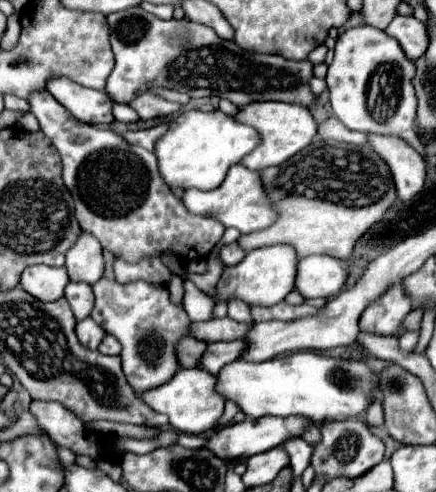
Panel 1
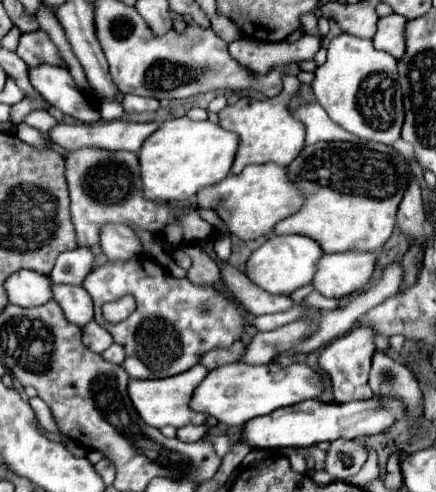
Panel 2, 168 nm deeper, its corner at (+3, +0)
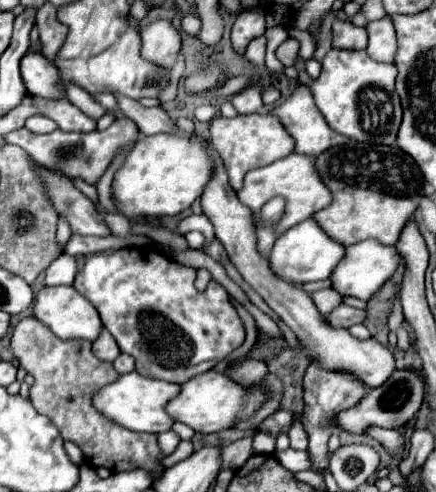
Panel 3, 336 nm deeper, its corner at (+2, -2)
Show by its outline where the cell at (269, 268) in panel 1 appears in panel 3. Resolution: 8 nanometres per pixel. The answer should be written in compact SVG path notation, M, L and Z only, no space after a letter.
M309 218L289 228L285 234L277 238L269 254L269 262L271 262L273 272L279 278L291 280L295 284L305 284L305 282L315 282L315 280L327 280L343 256L345 256L345 246L329 238L325 230L321 230L321 226L313 218Z

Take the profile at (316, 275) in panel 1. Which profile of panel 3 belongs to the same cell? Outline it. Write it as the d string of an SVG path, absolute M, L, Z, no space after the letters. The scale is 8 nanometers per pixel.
M363 240L359 244L353 244L347 248L345 258L331 274L333 288L343 296L357 296L361 300L369 300L381 286L393 278L397 266L401 262L401 254L395 246L385 246L379 240Z

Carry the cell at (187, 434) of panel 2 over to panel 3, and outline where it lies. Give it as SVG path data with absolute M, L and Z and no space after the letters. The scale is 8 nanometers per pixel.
M182 440L180 441L179 445L177 446L176 450L173 454L166 456L162 461L161 464L165 468L169 468L181 460L186 459L193 453L193 445L190 440Z

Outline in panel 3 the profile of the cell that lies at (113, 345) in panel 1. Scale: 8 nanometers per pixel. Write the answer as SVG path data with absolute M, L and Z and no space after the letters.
M121 354L121 356L113 362L113 366L115 366L115 370L117 370L119 374L127 374L127 372L133 372L133 370L135 370L135 362L133 362L133 358L127 356L127 354Z

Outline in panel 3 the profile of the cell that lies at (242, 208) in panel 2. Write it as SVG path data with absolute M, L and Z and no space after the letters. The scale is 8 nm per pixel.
M289 154L265 168L257 168L257 170L251 170L247 172L245 176L245 186L243 190L237 192L239 200L243 204L247 204L253 212L257 212L269 198L273 196L283 196L287 200L287 206L285 206L285 214L283 218L277 222L277 232L283 234L285 230L289 230L291 226L311 218L315 212L319 212L321 208L327 208L331 204L331 192L329 188L325 188L315 164L313 164L313 156L305 156L305 154Z

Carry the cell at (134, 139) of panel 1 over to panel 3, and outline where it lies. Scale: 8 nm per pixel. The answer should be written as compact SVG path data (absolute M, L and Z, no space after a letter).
M117 118L103 132L93 130L93 132L85 134L85 132L61 132L61 130L53 130L51 134L35 134L35 132L29 132L27 128L21 128L21 130L15 130L15 132L7 134L5 140L9 144L21 146L39 166L43 166L47 170L61 172L61 174L65 174L71 180L81 178L87 184L95 184L103 176L103 172L107 170L113 154L119 148L131 148L131 144L137 140L137 136L139 136L139 128L133 124L133 120Z

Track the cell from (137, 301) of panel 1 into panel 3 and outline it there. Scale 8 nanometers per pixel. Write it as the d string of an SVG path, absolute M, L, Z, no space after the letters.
M121 248L115 252L99 252L87 258L85 266L77 272L73 288L83 294L97 308L103 326L113 334L121 352L135 358L137 372L149 378L159 378L173 384L183 384L195 374L215 368L221 360L229 358L245 340L245 328L235 308L229 302L227 290L211 280L205 292L195 288L197 270L175 260L169 260L157 248Z

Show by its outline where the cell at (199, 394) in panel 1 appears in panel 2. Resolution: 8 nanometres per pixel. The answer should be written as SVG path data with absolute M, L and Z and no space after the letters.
M196 364L196 366L192 366L192 370L186 370L184 374L176 374L176 376L162 378L162 380L130 380L128 394L130 394L134 408L142 416L142 420L154 428L162 428L166 424L170 424L174 428L182 428L188 424L204 424L208 414L194 412L188 406L188 402L192 398L192 392L196 390L196 386L202 382L202 378L206 374L208 374L208 370L200 364Z

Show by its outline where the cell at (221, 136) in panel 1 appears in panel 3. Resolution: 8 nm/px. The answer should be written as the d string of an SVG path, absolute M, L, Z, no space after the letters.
M171 134L141 136L113 176L115 208L129 220L177 216L201 196L211 172L213 162L199 142Z

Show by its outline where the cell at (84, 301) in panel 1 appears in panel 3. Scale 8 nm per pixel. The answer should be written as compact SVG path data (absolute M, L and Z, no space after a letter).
M45 286L37 292L35 300L33 300L33 318L41 320L41 324L45 324L55 336L59 336L61 340L89 340L93 342L101 330L103 330L103 322L95 310L95 306L85 300L85 296L81 296L73 286Z

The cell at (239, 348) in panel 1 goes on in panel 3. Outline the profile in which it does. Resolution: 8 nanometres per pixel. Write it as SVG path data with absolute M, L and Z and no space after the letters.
M341 304L331 314L327 314L327 322L333 324L335 328L349 328L353 324L363 324L365 320L367 320L367 310L351 308L345 304Z

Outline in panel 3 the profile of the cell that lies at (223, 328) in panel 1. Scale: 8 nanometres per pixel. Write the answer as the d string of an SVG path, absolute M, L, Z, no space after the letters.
M325 288L325 290L317 290L311 294L315 306L323 312L323 314L329 314L333 308L337 308L341 302L343 302L343 296L337 294L333 288Z

